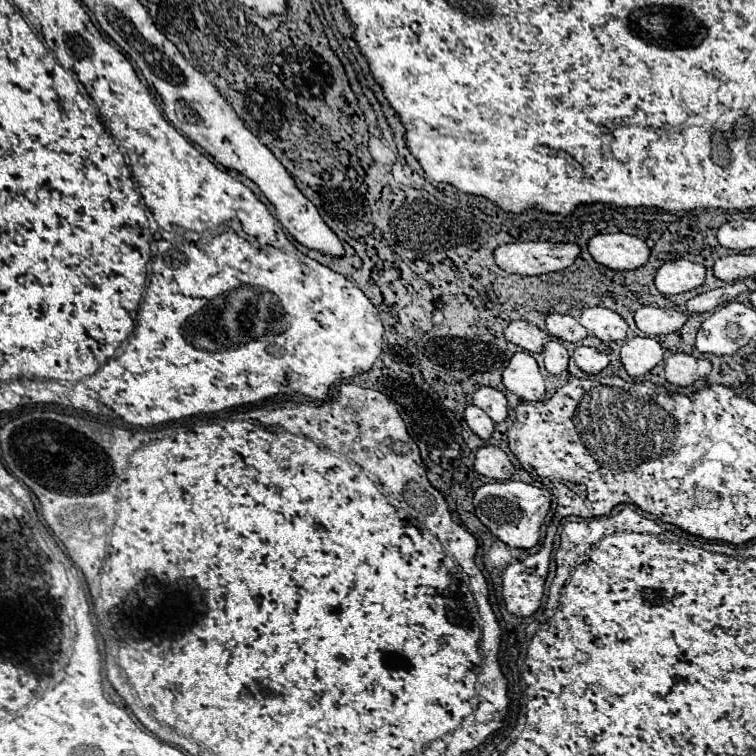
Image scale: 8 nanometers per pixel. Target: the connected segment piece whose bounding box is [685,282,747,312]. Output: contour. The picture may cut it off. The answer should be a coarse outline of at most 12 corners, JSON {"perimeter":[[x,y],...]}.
{"perimeter":[[743,282],[701,292],[687,300],[689,312],[709,312],[737,294],[745,292]]}

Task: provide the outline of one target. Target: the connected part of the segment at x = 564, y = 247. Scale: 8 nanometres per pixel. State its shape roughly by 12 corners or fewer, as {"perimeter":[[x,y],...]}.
{"perimeter":[[515,242],[495,250],[505,272],[539,276],[569,268],[575,242]]}

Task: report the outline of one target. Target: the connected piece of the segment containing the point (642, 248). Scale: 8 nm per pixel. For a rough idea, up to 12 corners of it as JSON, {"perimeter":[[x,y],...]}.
{"perimeter":[[597,234],[587,250],[613,270],[639,268],[651,256],[643,238]]}

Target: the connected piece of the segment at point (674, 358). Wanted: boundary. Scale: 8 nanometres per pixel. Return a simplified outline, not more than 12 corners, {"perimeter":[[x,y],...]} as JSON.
{"perimeter":[[671,354],[665,378],[689,386],[711,372],[711,362],[693,354]]}

